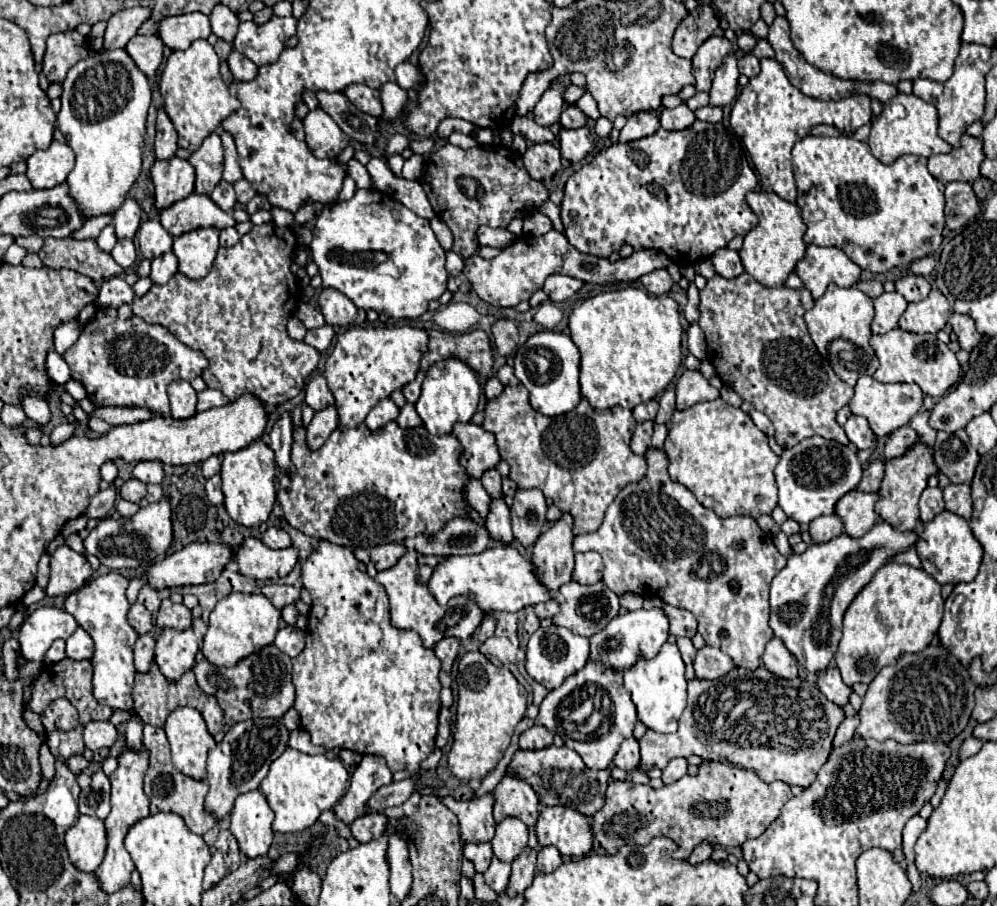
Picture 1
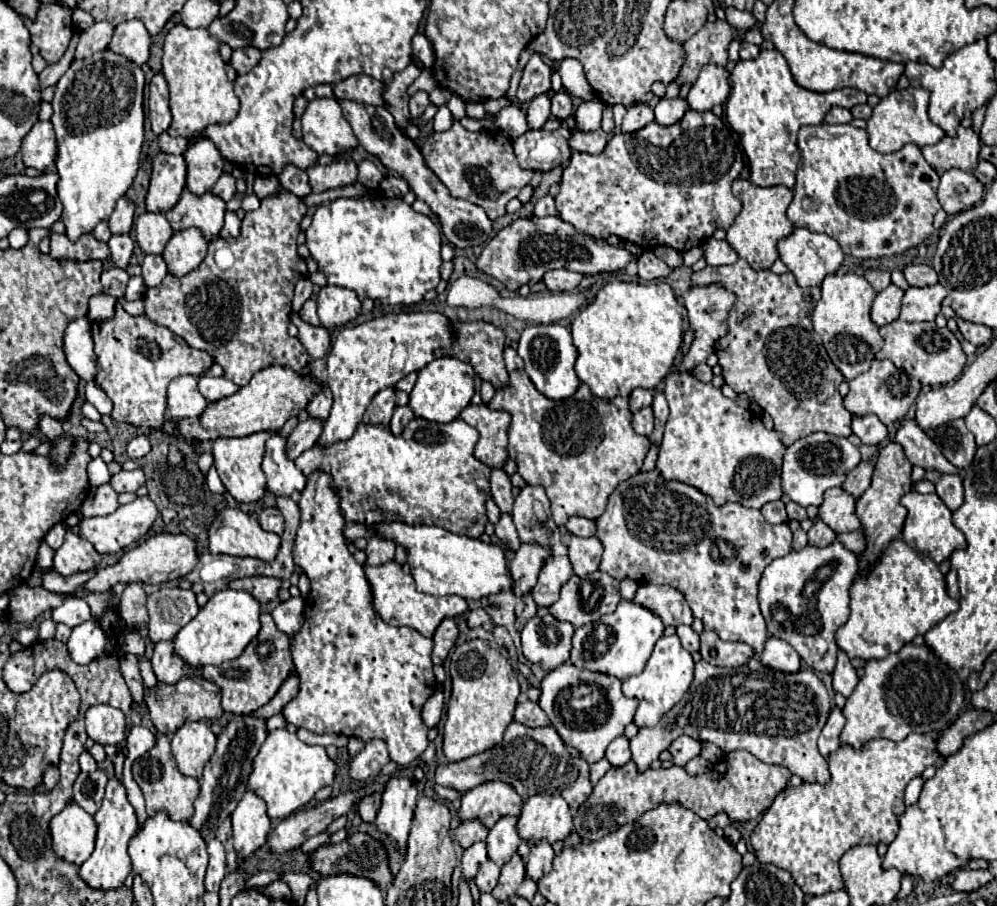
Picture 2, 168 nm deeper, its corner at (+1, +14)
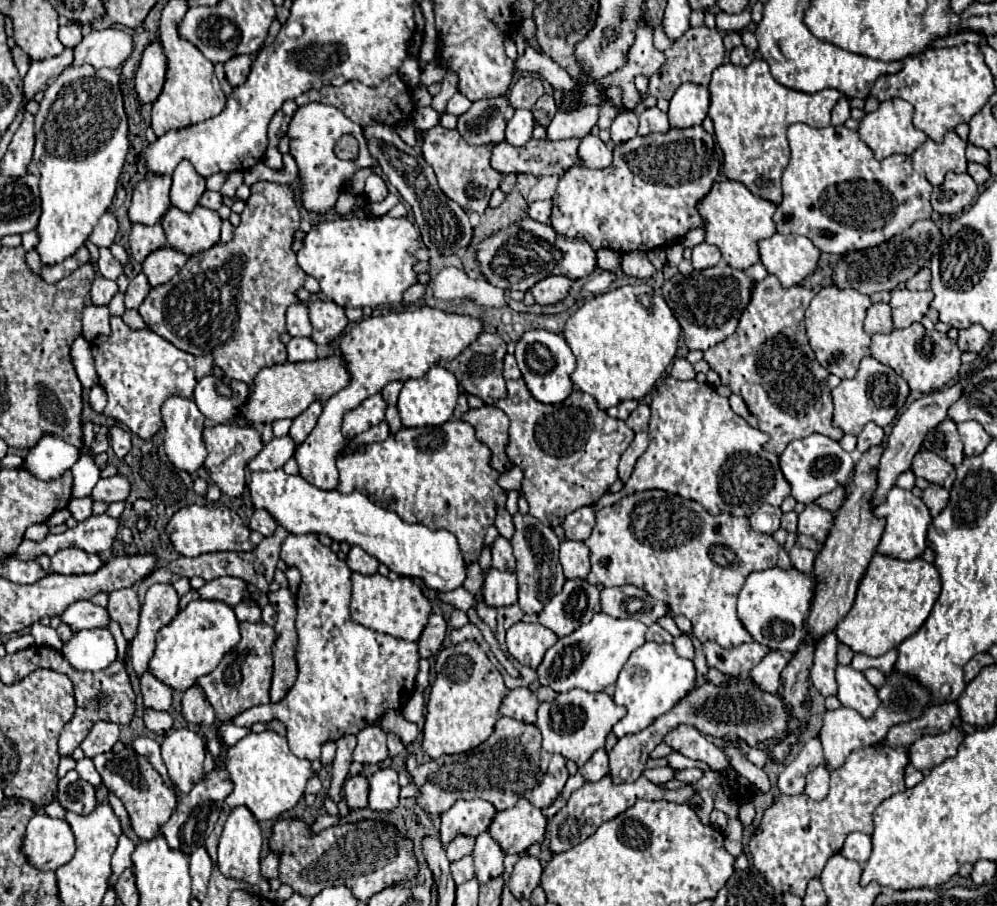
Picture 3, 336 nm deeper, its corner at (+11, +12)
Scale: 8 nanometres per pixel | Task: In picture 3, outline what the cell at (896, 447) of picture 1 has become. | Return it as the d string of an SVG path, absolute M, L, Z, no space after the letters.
M920 450L912 460L912 472L914 476L922 476L932 484L946 486L946 490L952 488L952 482L956 478L956 470L952 464L942 460L940 456L934 456L934 452Z

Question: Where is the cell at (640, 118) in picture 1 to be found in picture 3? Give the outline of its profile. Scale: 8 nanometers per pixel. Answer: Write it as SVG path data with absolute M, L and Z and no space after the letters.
M620 110L610 126L610 132L612 132L614 144L620 144L620 142L634 138L638 132L638 116L632 110Z

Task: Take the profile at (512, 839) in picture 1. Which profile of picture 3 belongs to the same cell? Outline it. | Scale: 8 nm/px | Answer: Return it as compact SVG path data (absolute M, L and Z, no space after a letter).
M482 832L476 838L476 846L472 852L474 866L476 866L476 878L480 884L486 884L490 878L496 878L504 872L504 852L500 844L490 836L490 832Z

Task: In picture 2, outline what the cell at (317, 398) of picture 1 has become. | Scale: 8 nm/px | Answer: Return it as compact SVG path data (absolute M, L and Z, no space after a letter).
M324 384L324 386L322 386L322 392L312 398L312 402L308 404L306 410L308 410L310 418L316 418L316 420L326 422L326 418L328 418L328 414L330 414L330 406L332 406L332 392L330 392L328 386Z

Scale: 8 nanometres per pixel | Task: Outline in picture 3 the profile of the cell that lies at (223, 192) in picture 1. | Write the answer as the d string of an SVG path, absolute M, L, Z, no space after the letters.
M206 190L200 198L200 206L204 208L210 208L210 210L218 210L222 206L222 194L220 192L212 192L212 190Z

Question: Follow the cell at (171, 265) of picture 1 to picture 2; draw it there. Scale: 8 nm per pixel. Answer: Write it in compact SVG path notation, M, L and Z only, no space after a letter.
M148 254L142 262L142 278L144 278L144 286L146 288L154 288L160 286L162 278L168 274L166 270L166 262L162 260L162 256L154 256Z

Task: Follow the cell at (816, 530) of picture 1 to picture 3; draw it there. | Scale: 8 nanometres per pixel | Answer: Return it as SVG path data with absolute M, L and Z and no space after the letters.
M794 546L790 550L790 560L792 564L802 570L802 572L810 572L814 568L814 560L816 560L816 554L808 548L802 548L802 546Z

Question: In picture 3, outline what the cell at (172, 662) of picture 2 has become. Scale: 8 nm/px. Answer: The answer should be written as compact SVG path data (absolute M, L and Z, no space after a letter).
M148 670L140 678L140 688L144 696L144 706L156 708L156 710L168 710L172 704L172 688L158 680Z

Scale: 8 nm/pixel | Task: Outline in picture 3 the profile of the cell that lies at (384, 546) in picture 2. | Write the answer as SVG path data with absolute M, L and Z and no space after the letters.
M352 546L352 550L348 552L346 562L348 562L348 568L352 572L358 572L358 574L364 574L364 576L374 574L378 570L378 564L380 564L374 556L370 556L368 552L364 552L358 546Z

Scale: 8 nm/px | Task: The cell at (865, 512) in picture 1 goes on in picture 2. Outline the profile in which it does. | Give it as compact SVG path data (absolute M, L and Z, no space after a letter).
M842 488L824 492L824 502L818 508L818 518L834 532L854 532L860 528L860 520L854 512L856 500Z

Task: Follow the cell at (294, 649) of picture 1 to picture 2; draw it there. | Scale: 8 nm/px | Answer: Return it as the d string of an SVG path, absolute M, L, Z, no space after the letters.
M290 598L286 602L280 602L272 610L272 618L284 634L294 636L304 624L304 614L302 612L304 612L304 600L302 598Z

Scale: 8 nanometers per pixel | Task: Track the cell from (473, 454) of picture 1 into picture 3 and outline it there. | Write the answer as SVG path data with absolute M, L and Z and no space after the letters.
M482 406L462 414L462 420L468 422L476 430L476 438L490 448L492 468L496 472L510 470L512 464L508 462L508 456L504 452L508 440L508 424L510 424L506 414L494 406Z

